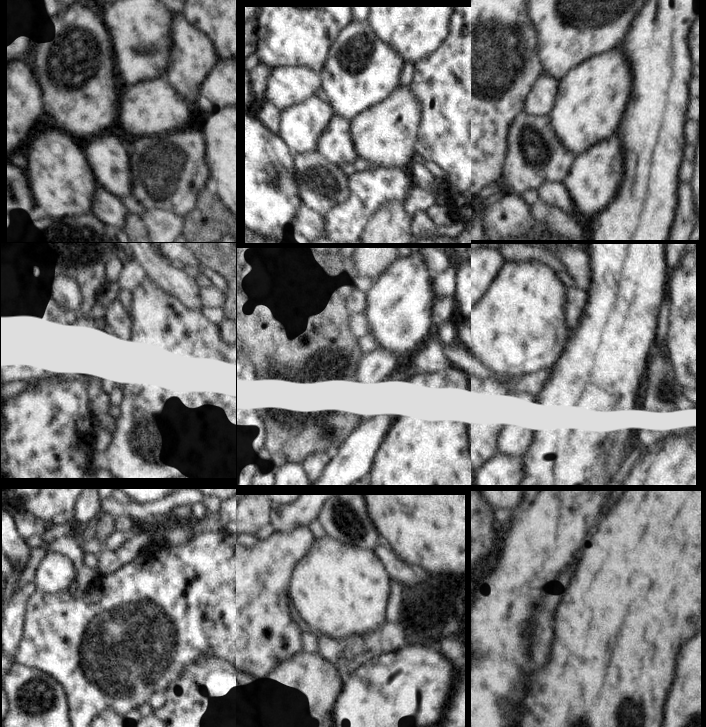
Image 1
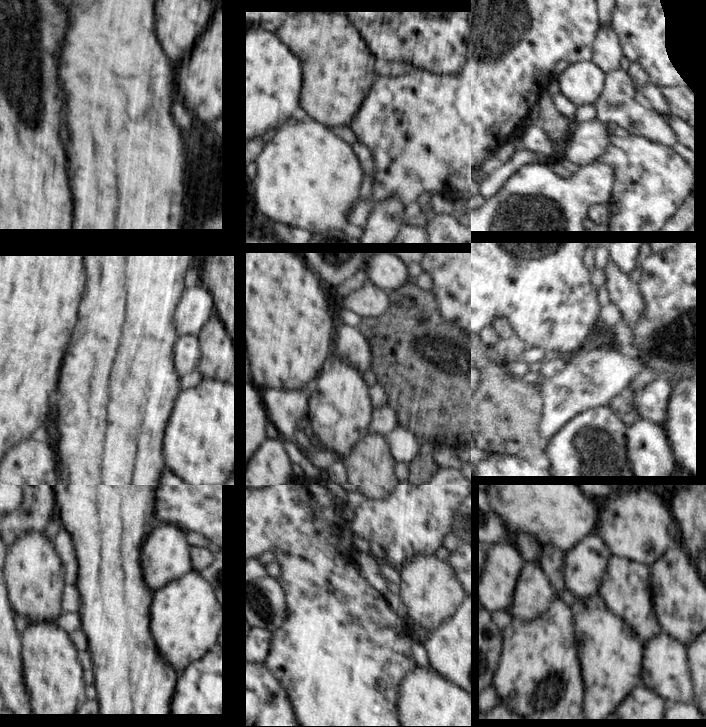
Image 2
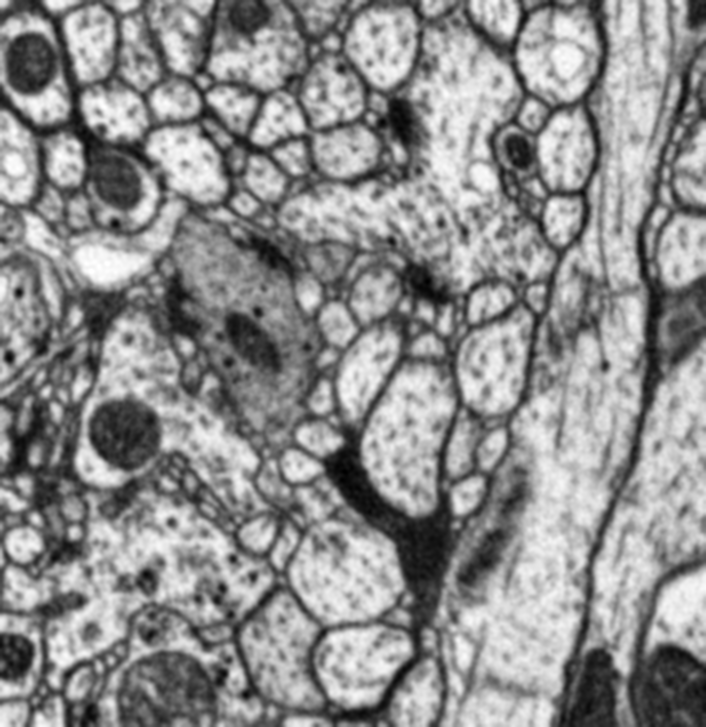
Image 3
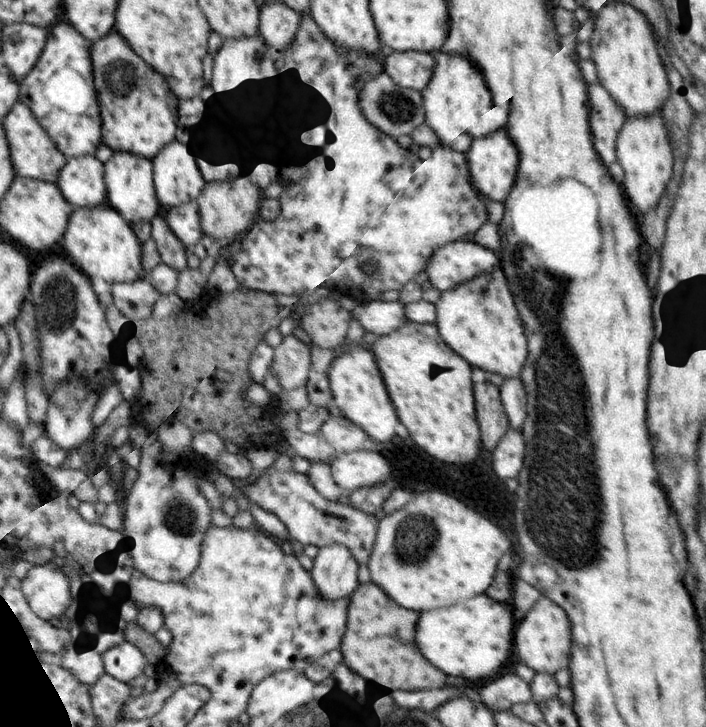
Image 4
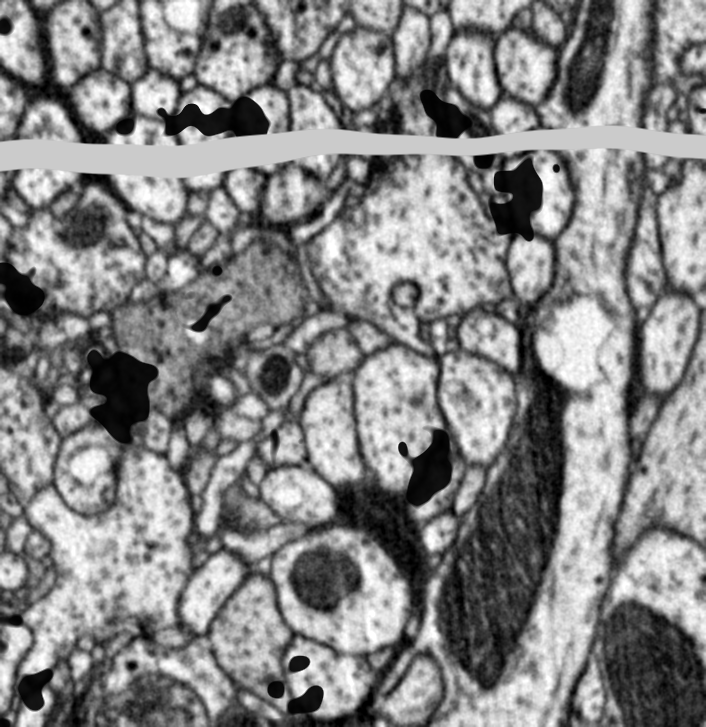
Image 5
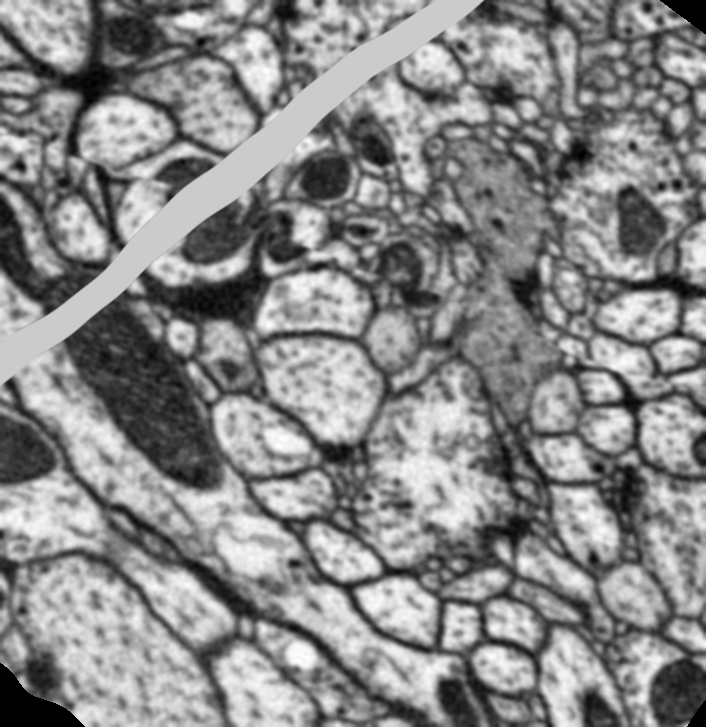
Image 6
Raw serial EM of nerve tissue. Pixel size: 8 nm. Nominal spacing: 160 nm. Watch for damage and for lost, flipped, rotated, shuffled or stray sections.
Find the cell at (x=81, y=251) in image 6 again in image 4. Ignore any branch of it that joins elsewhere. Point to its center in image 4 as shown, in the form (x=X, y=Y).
(x=542, y=644)

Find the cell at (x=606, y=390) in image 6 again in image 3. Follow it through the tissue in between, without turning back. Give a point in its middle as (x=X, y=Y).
(x=292, y=157)

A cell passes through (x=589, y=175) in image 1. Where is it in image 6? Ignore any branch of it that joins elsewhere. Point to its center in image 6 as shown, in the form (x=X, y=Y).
(x=343, y=559)

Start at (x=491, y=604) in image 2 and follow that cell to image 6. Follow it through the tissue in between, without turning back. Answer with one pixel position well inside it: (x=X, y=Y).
(x=609, y=428)

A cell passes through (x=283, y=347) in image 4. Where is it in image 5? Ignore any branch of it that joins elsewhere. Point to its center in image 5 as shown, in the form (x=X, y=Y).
(x=273, y=373)

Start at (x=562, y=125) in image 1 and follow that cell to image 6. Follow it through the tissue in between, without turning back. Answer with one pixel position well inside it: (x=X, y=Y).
(x=398, y=605)

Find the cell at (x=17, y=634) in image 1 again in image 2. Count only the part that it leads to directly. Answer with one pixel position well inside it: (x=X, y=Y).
(x=607, y=47)

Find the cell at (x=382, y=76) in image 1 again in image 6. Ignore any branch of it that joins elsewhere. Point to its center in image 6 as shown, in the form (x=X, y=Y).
(x=563, y=458)

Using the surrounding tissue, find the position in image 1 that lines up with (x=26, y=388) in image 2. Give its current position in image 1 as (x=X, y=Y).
(x=664, y=459)

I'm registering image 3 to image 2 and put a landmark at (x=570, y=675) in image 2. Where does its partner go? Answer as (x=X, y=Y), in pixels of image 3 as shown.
(x=239, y=13)

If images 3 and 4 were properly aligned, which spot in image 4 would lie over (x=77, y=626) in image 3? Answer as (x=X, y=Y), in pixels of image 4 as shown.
(x=214, y=716)

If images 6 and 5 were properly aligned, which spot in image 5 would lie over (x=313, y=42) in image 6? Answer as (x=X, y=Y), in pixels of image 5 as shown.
(x=134, y=578)

